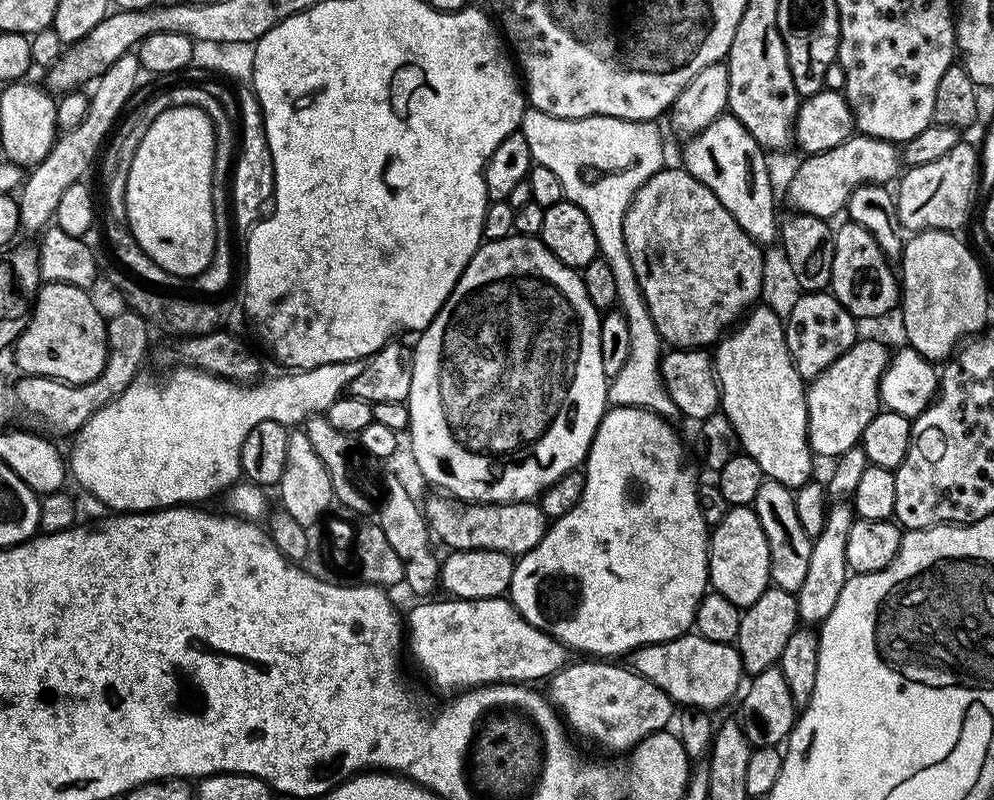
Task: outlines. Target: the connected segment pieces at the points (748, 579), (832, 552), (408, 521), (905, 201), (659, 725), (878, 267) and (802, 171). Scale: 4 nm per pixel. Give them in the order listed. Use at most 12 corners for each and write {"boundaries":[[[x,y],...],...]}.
{"boundaries":[[[752,506],[710,532],[708,578],[741,610],[770,586],[770,542]],[[833,501],[813,539],[796,593],[805,625],[823,623],[850,575],[846,541],[855,519]],[[396,476],[378,523],[406,588],[431,597],[441,561],[418,500]],[[961,142],[899,177],[909,233],[956,232],[972,212],[978,152]],[[580,658],[546,695],[577,737],[631,753],[674,701],[620,662]],[[835,229],[833,296],[857,320],[891,313],[897,273],[870,230]],[[853,134],[805,155],[788,184],[795,211],[827,221],[858,186],[902,172],[893,141]]]}

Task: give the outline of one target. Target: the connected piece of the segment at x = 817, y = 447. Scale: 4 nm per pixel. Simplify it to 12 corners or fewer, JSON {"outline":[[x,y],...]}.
{"outline":[[857,339],[807,385],[817,457],[859,445],[881,411],[889,345]]}

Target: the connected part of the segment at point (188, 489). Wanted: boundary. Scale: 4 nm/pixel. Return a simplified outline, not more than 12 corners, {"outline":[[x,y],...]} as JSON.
{"outline":[[364,360],[238,384],[141,374],[75,433],[116,514],[241,479],[258,422],[300,426]]}

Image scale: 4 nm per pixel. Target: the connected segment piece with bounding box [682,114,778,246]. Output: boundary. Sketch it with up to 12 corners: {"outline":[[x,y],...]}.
{"outline":[[731,114],[682,167],[761,246],[778,240],[765,149]]}

